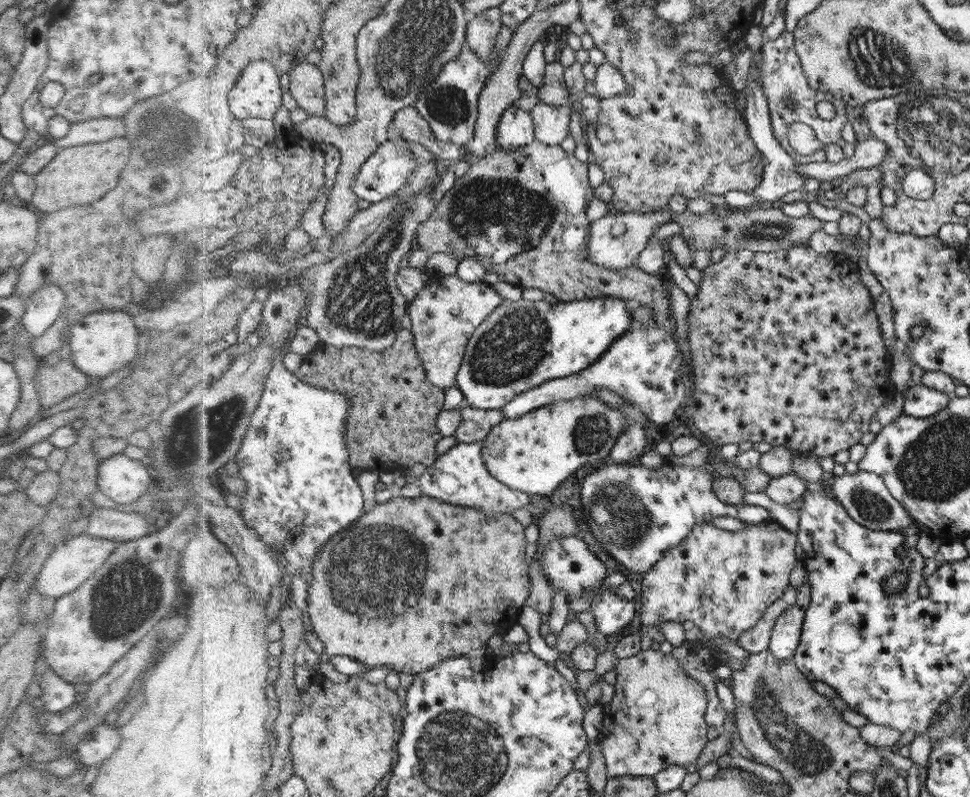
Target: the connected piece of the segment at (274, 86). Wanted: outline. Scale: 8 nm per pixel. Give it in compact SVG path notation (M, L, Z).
M254 61L246 67L241 79L230 93L231 107L239 119L272 120L284 106L282 72L270 61Z

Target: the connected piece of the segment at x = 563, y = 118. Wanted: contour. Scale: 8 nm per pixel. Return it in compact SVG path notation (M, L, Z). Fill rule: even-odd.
M572 88L569 95L569 106L553 106L546 104L539 100L539 103L532 109L531 115L533 116L534 124L536 125L536 139L545 145L560 145L561 142L568 136L570 124L570 110L572 103L577 99L577 95L571 94Z

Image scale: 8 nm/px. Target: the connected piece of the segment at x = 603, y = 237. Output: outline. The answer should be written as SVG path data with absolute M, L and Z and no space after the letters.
M669 209L651 215L616 212L615 214L608 214L604 218L600 218L600 220L596 220L591 224L589 231L587 251L587 253L589 252L589 260L594 264L601 267L608 267L609 269L630 267L632 260L645 250L646 244L655 235L659 224L665 221L666 214L662 213L670 212Z

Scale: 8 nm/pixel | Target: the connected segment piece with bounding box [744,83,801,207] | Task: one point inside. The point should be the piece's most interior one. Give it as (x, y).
(780, 175)

